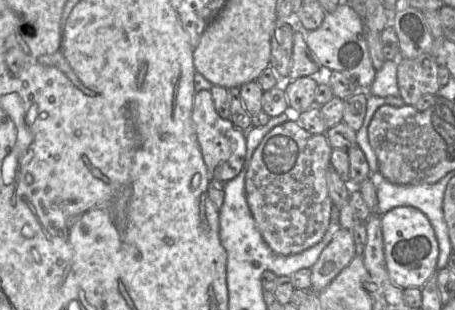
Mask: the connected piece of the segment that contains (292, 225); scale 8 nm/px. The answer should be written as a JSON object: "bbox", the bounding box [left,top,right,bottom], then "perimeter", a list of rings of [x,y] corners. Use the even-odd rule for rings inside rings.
{"bbox":[245,120,333,254],"perimeter":[[[289,120],[269,131],[255,149],[245,178],[246,199],[259,232],[276,254],[301,253],[326,233],[333,205],[327,186],[332,150],[325,133],[312,134]]]}

